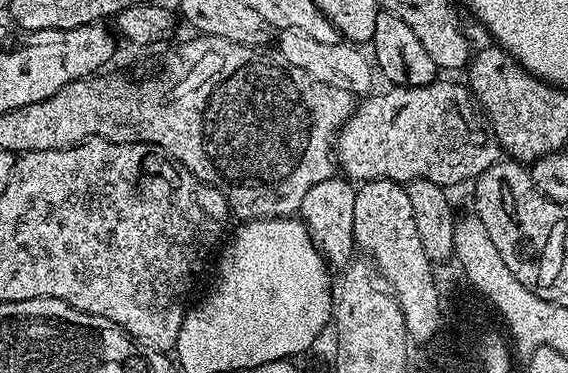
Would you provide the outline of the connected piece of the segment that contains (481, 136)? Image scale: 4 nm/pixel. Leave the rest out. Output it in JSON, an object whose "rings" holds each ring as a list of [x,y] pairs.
{"rings":[[[439,79],[433,84],[419,88],[391,87],[391,92],[382,92],[363,99],[338,131],[336,137],[336,164],[354,182],[368,180],[427,180],[443,186],[462,184],[477,180],[488,166],[500,158],[498,139],[484,123],[476,101],[465,83],[449,84]]]}

